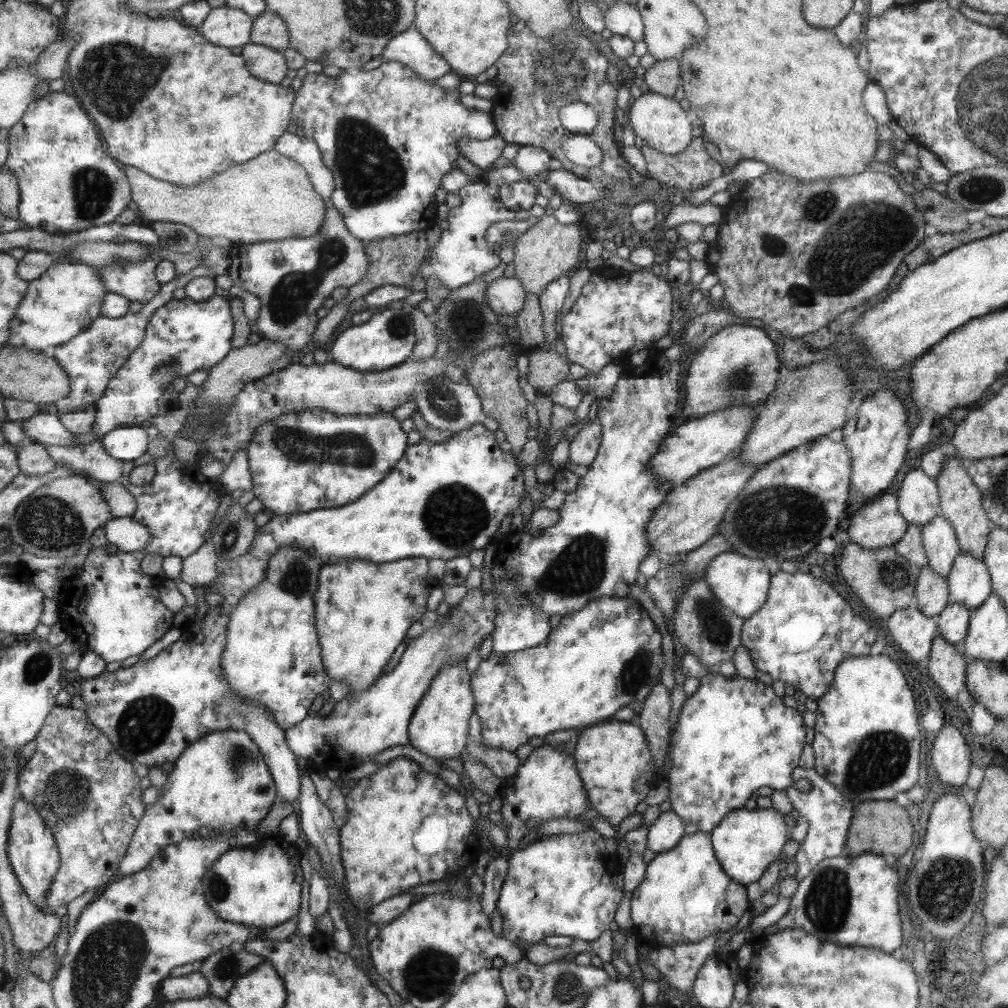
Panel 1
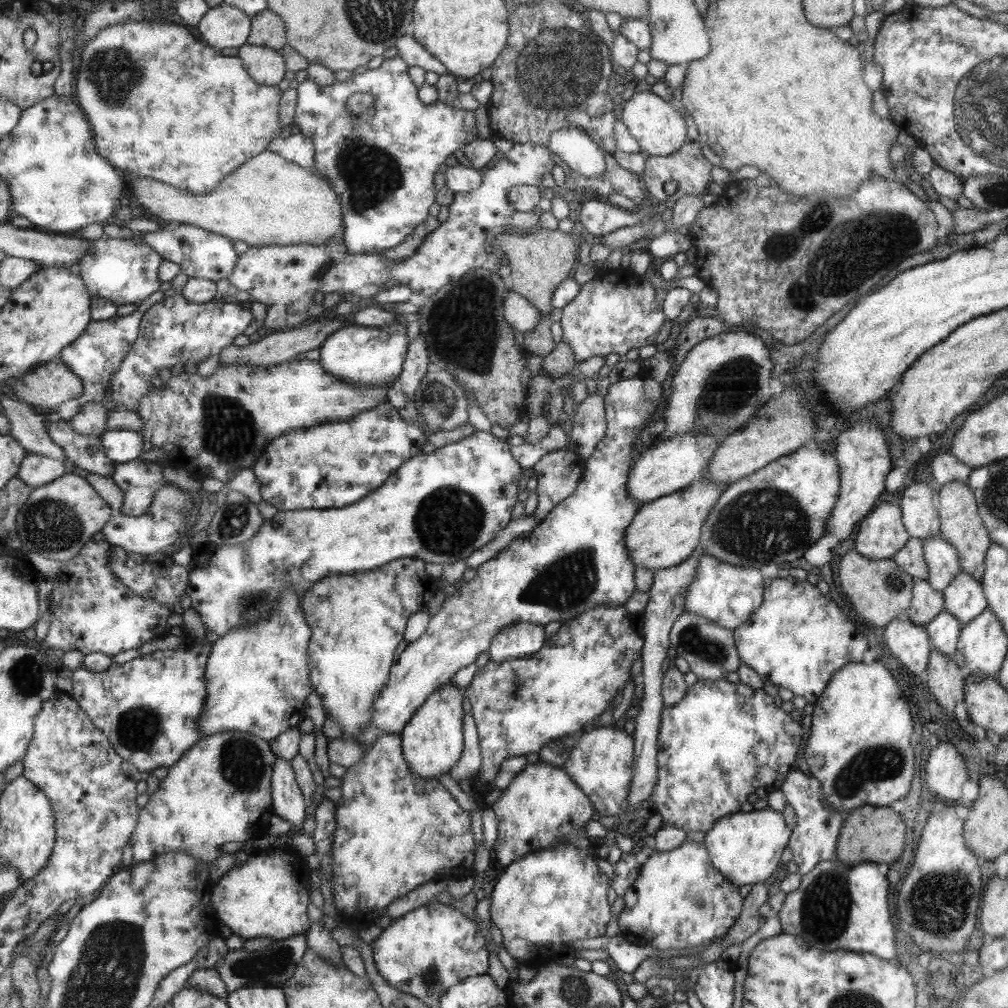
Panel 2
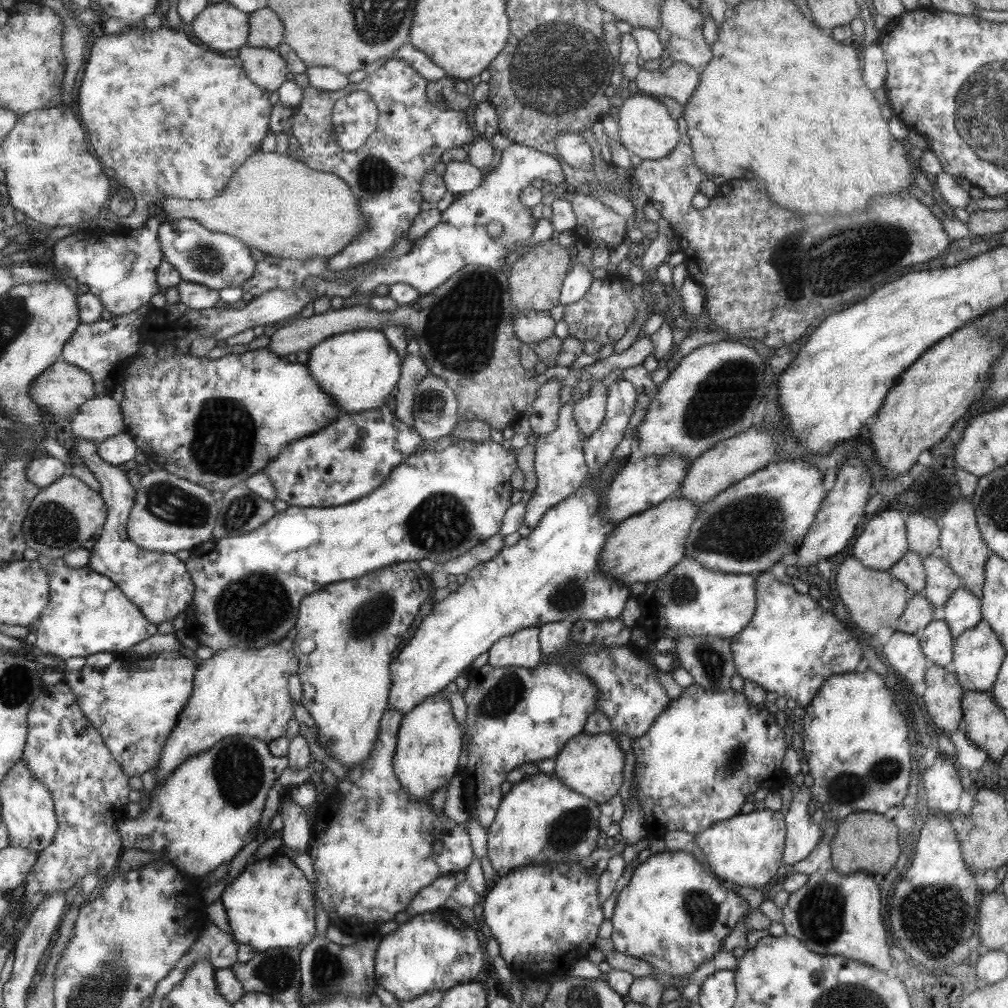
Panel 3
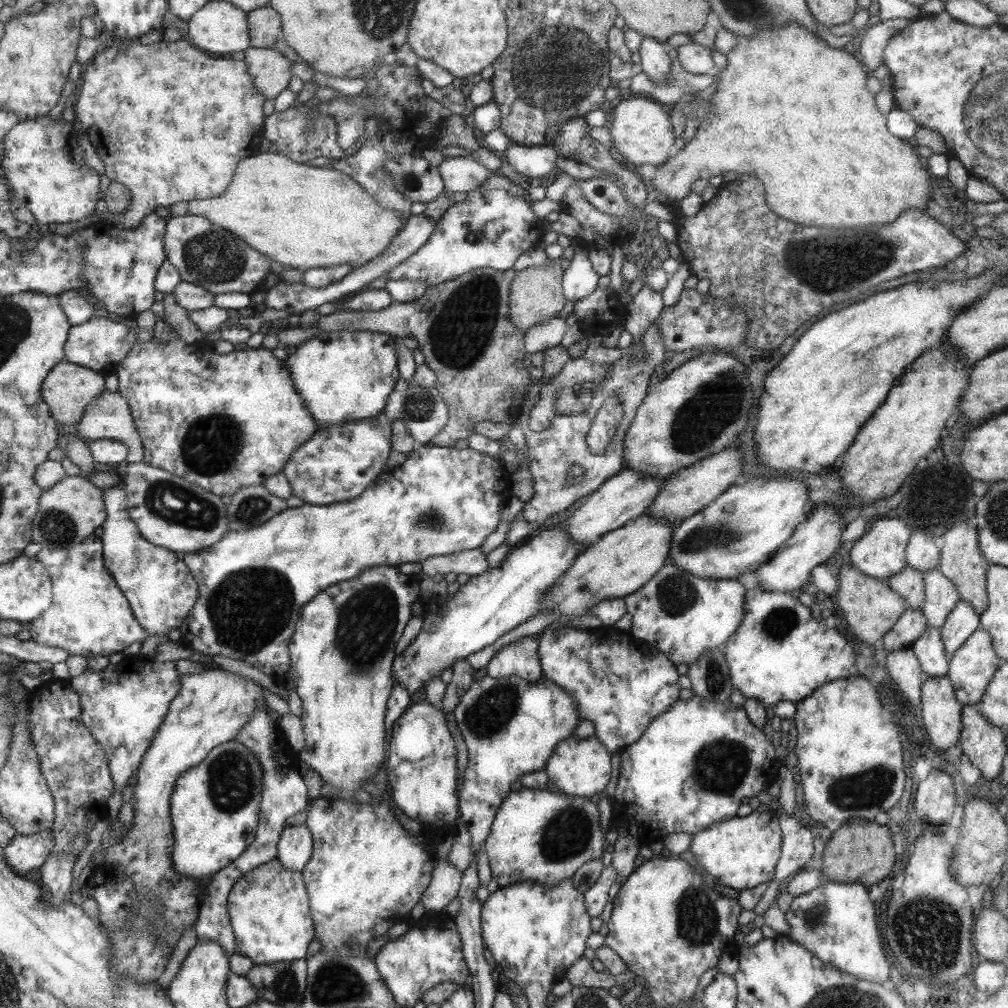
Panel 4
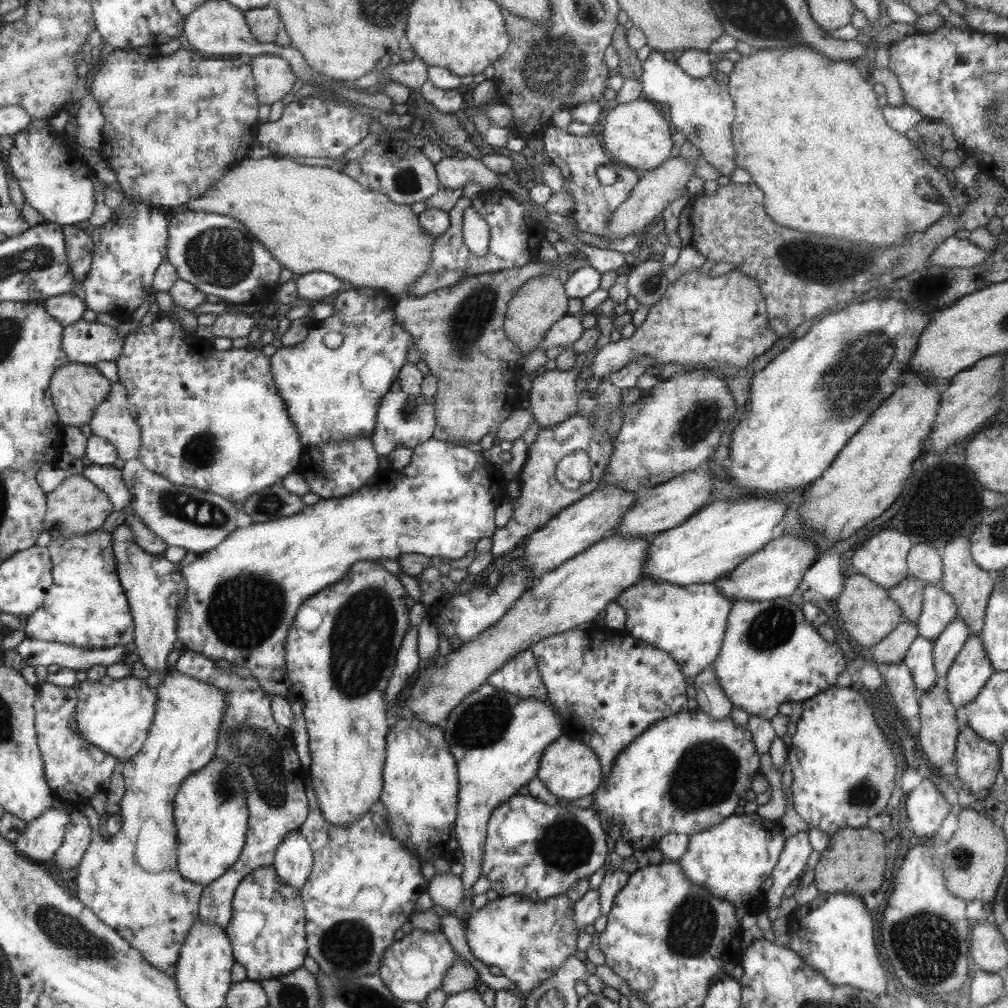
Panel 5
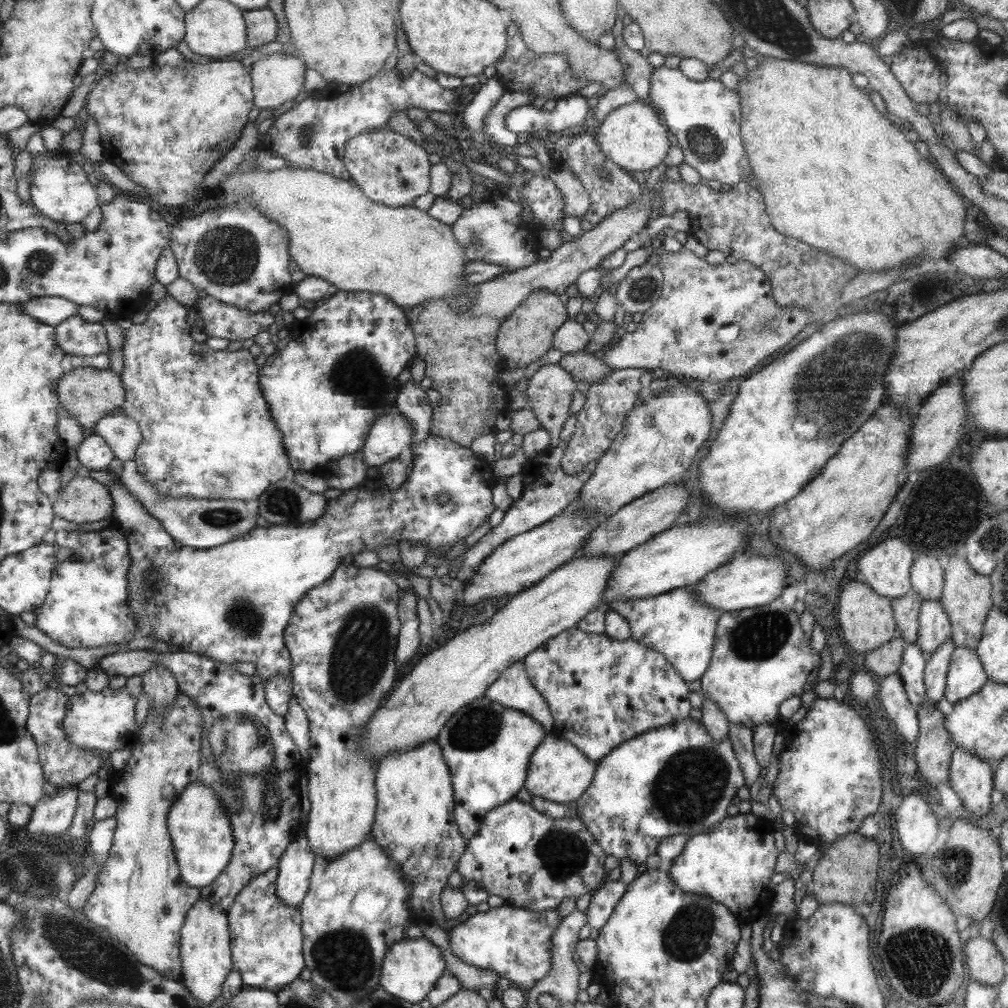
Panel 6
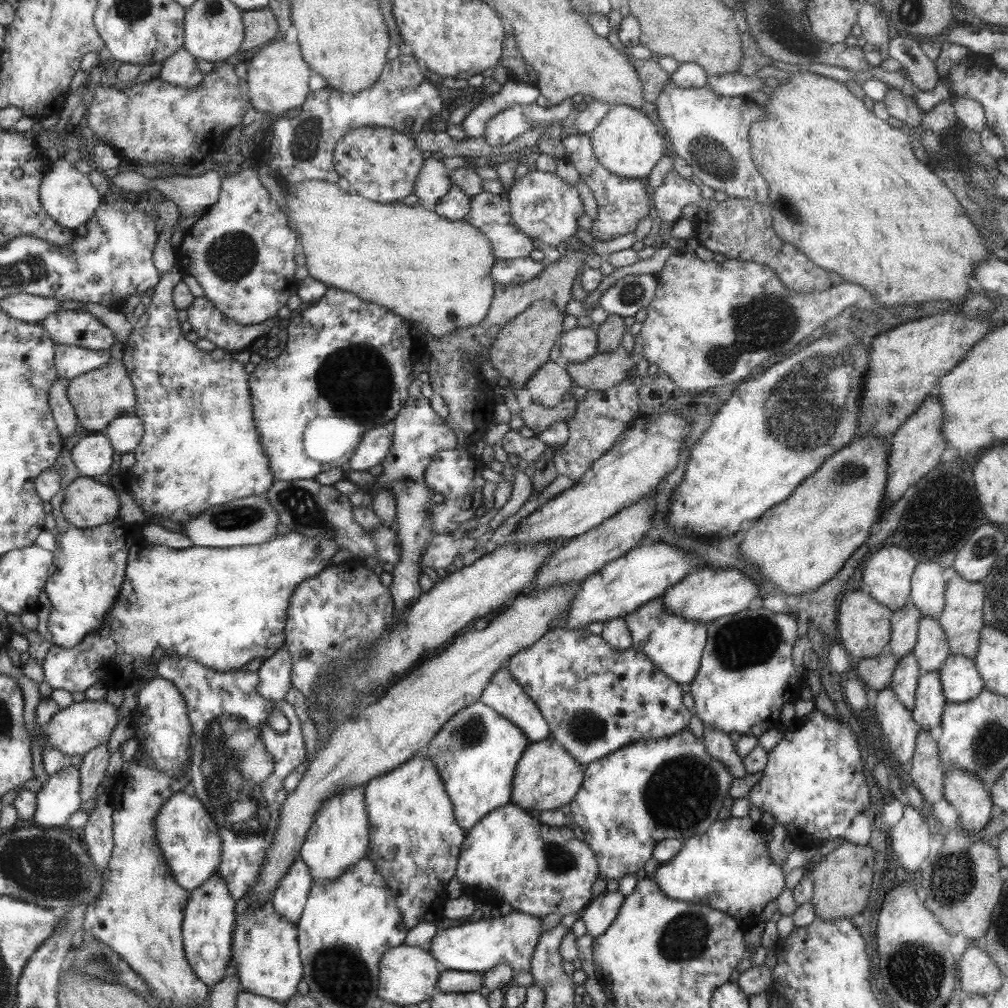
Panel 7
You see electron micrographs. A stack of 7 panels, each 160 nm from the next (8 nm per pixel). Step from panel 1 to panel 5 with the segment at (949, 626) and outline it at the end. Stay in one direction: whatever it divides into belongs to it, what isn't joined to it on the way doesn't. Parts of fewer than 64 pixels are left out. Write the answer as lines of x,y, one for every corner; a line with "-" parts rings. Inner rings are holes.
917,636
902,660
910,669
918,695
931,689
937,680
937,673
933,666
932,646
930,640

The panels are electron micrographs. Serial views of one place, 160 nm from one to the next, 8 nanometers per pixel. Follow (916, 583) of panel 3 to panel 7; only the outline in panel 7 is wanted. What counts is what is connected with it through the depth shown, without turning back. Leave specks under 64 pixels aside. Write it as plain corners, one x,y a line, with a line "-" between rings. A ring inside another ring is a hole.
913,603
894,610
890,616
890,642
886,644
881,654
891,653
900,659
905,654
911,653
917,640
916,634
921,616
920,610

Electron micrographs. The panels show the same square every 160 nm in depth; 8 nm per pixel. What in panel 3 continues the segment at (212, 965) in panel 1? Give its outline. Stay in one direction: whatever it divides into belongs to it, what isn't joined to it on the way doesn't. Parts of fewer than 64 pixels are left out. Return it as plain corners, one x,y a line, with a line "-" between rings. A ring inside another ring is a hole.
270,948
267,951
254,954
253,958
247,962
238,963
230,966
235,978
242,985
245,993
260,992
279,1000
279,1002
291,1002
297,998
300,989
299,974
299,949
294,948

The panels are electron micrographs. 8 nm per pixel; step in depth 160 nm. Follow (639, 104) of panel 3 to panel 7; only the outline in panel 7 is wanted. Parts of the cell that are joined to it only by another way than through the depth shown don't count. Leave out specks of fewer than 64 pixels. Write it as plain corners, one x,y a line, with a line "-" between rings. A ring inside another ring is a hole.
625,104
612,105
589,135
599,164
617,176
645,178
663,152
663,140
657,134
655,124
643,114
641,109

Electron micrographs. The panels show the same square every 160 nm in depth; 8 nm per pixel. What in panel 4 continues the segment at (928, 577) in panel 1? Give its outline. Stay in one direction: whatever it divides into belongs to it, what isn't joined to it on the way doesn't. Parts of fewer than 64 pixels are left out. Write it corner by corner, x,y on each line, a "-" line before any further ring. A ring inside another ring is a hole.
908,607
899,615
890,631
882,636
882,645
888,652
909,647
923,634
926,627
926,620
920,609

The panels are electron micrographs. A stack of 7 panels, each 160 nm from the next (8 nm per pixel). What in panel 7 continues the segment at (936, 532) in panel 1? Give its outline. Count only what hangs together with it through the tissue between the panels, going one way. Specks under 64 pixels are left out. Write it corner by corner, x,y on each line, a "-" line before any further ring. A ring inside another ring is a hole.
921,616
916,637
912,653
917,659
921,673
937,671
950,656
950,645
945,630
936,617

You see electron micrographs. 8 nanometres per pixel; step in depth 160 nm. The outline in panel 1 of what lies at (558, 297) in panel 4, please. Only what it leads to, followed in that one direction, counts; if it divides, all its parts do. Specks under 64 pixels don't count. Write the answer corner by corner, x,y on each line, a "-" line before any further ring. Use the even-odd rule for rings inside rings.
543,215
513,245
511,260
515,278
522,284
525,294
541,295
547,283
553,283
577,264
581,244
579,228
573,224
558,224
554,218

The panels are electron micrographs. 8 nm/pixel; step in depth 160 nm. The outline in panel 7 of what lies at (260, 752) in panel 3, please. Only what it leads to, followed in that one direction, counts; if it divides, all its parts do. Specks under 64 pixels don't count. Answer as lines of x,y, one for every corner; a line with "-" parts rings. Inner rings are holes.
191,789
175,794
163,805
155,828
173,876
183,888
192,892
216,874
221,865
222,837
206,807

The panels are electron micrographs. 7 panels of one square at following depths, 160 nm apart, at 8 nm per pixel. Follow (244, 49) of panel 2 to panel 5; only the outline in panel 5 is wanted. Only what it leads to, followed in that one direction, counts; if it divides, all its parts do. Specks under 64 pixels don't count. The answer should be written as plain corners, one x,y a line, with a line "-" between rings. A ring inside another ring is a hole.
260,54
252,56
248,63
254,71
258,99
268,105
286,101
285,94
297,79
289,61
274,54

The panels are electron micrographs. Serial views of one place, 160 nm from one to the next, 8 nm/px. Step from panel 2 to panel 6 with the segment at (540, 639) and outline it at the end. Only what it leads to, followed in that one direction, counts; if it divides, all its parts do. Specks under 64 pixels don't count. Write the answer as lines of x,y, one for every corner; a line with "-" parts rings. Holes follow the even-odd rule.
522,660
507,667
499,679
486,689
485,696
503,708
511,708
529,716
546,729
547,734
553,733
554,718
551,717
550,708
531,681
527,680

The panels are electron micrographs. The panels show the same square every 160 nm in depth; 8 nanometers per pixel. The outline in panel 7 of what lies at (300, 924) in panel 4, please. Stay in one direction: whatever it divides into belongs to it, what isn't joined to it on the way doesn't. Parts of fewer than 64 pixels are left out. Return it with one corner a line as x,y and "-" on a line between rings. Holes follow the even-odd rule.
245,894
234,902
234,908
236,920
230,957
238,964
236,977
243,992
266,996
285,1004
295,994
295,986
301,980
301,974
304,974
301,972
301,953
297,950
297,924
279,916
270,898
257,906

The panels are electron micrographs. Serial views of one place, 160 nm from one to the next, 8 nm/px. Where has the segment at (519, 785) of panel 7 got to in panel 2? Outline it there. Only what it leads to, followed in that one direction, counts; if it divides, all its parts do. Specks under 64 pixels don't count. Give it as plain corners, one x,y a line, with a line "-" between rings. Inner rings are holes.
596,727
576,737
562,768
594,804
595,814
617,817
628,806
628,791
634,772
634,740
621,727

